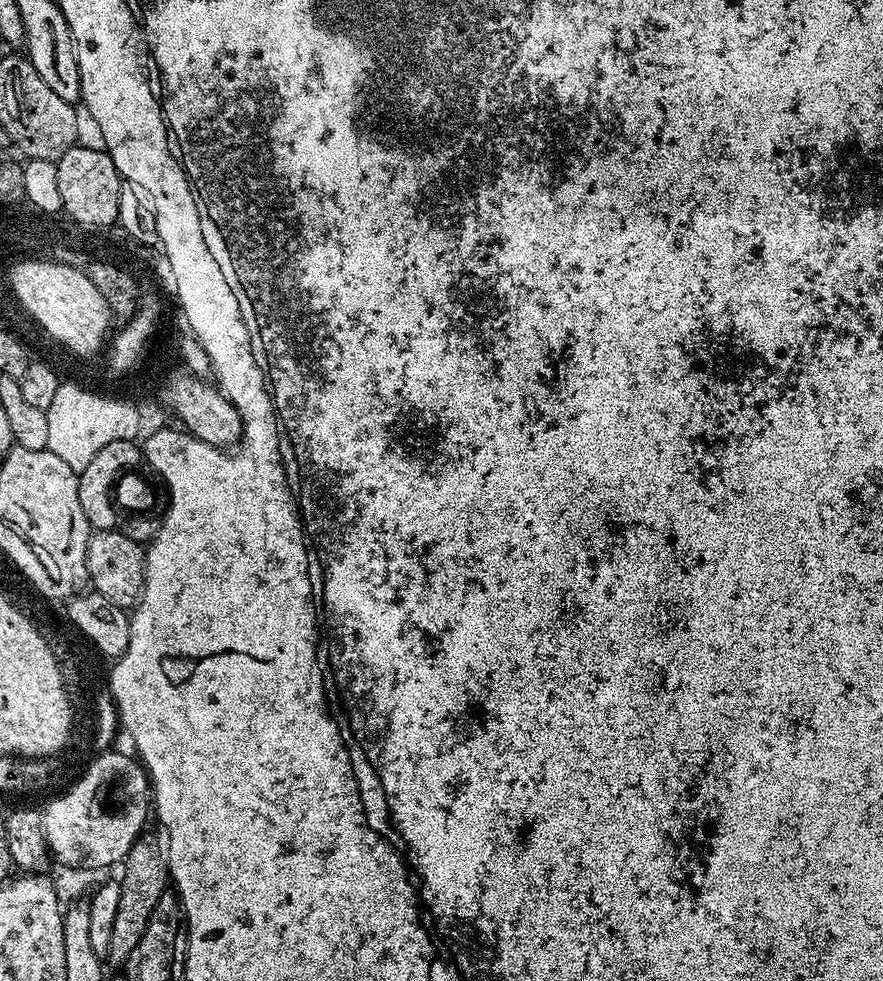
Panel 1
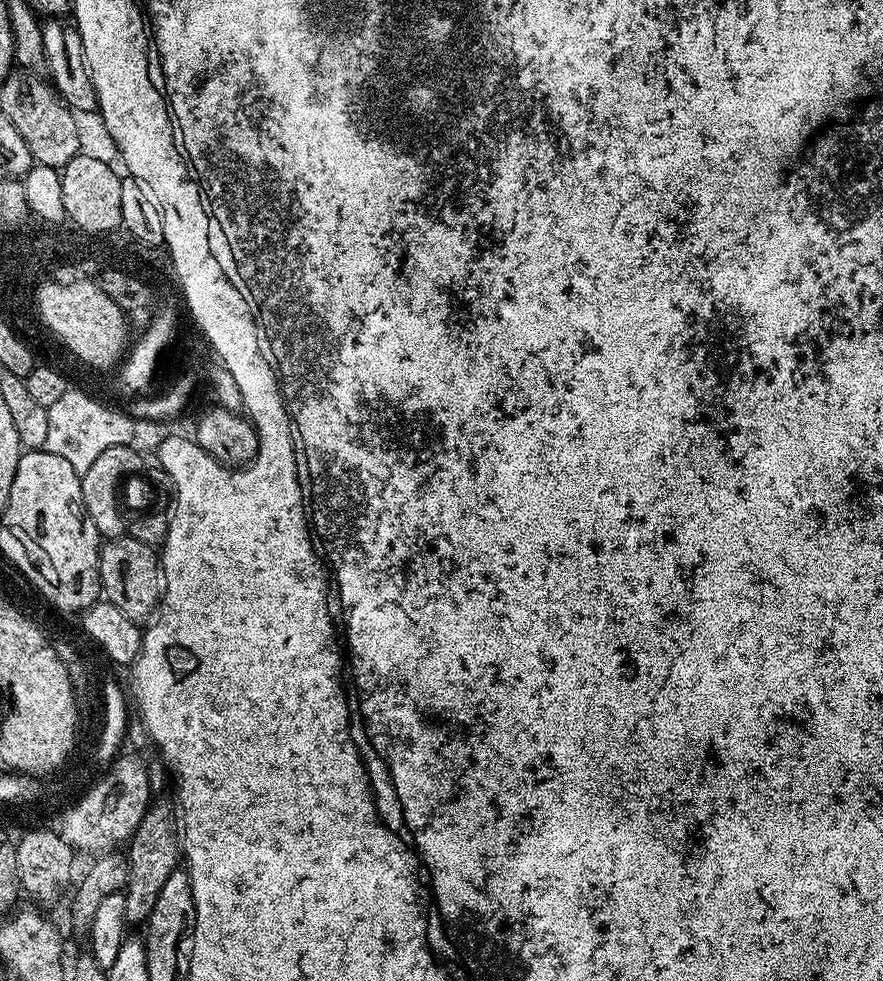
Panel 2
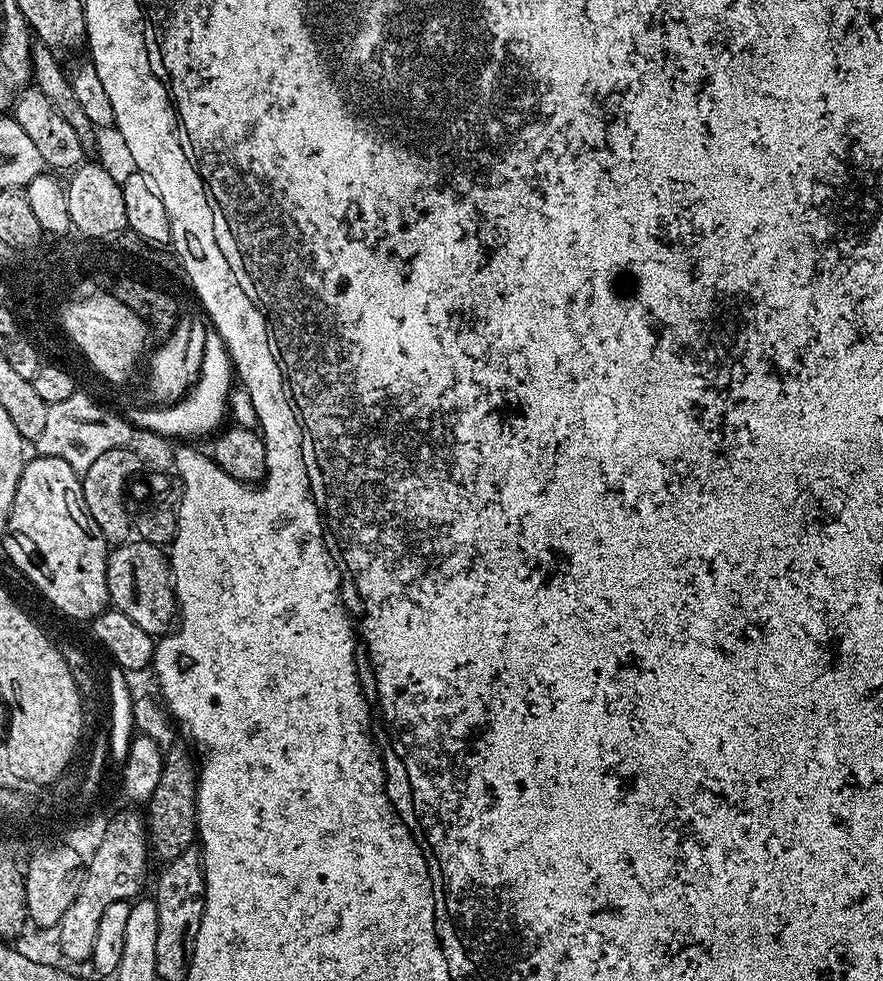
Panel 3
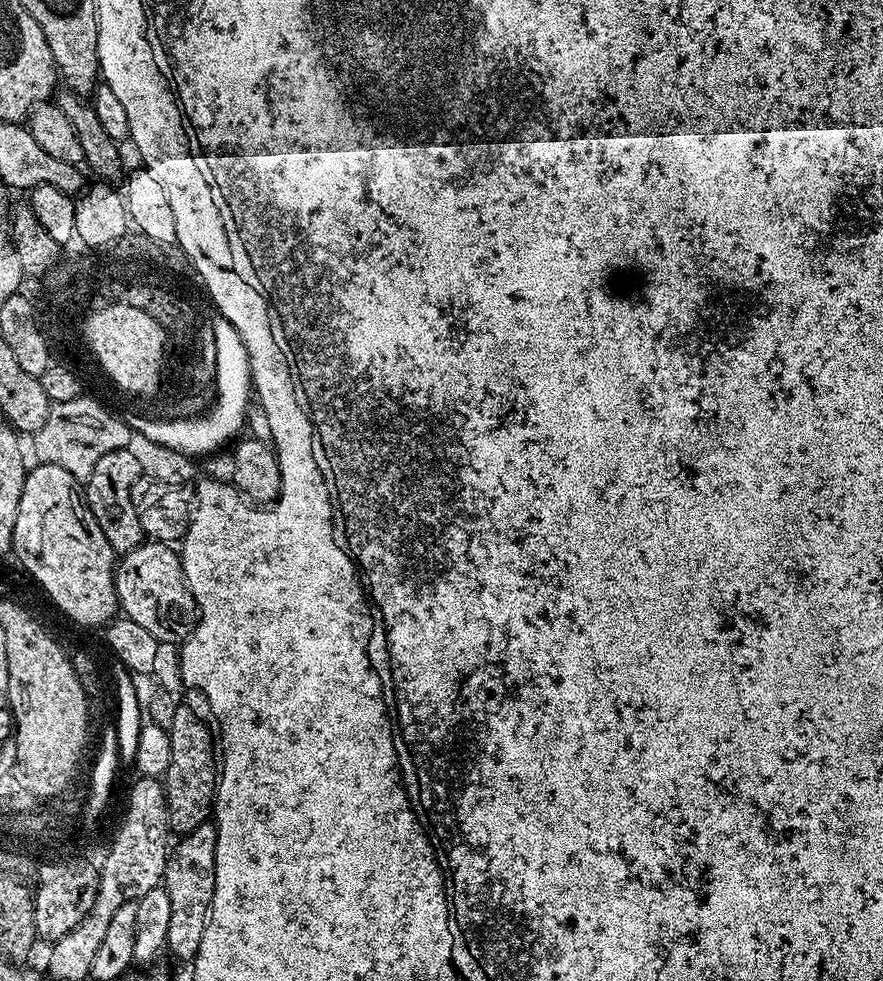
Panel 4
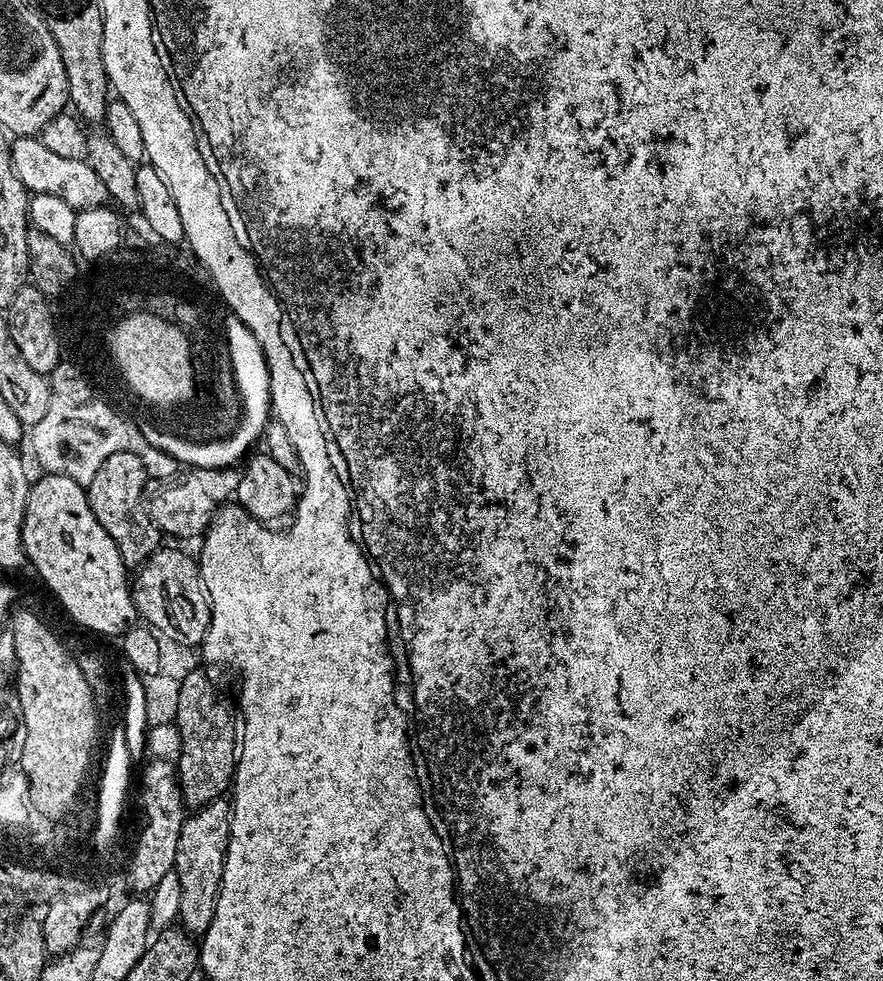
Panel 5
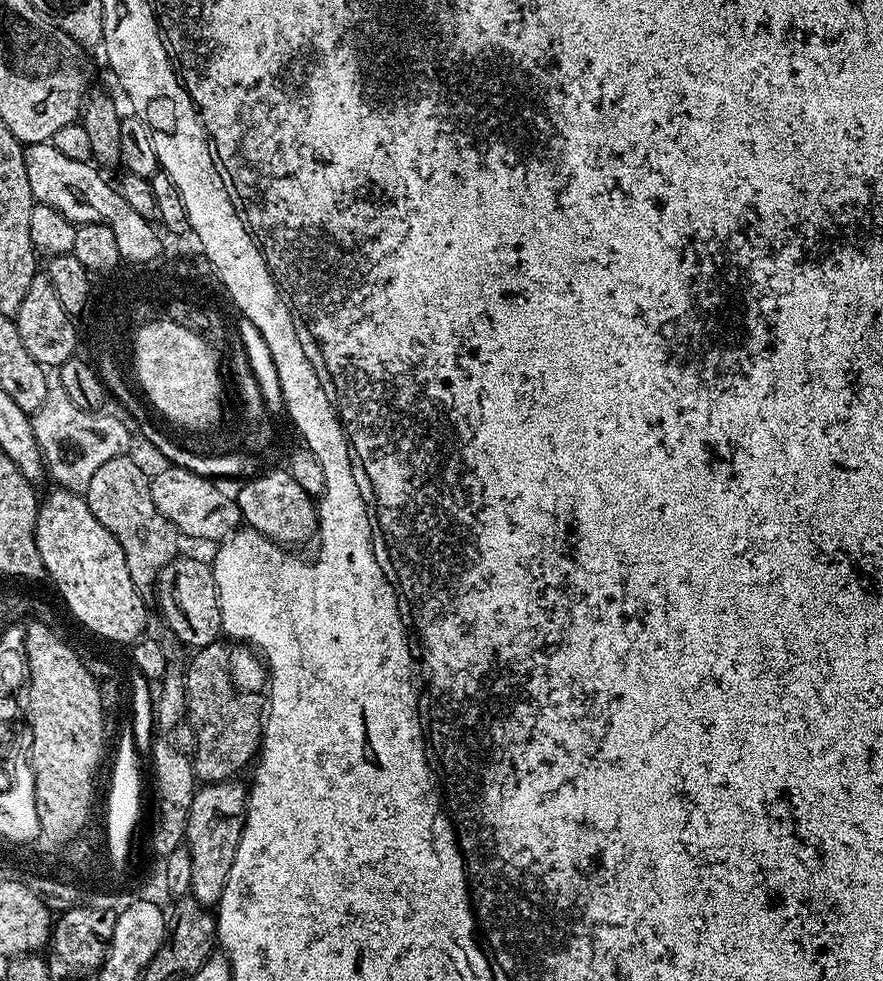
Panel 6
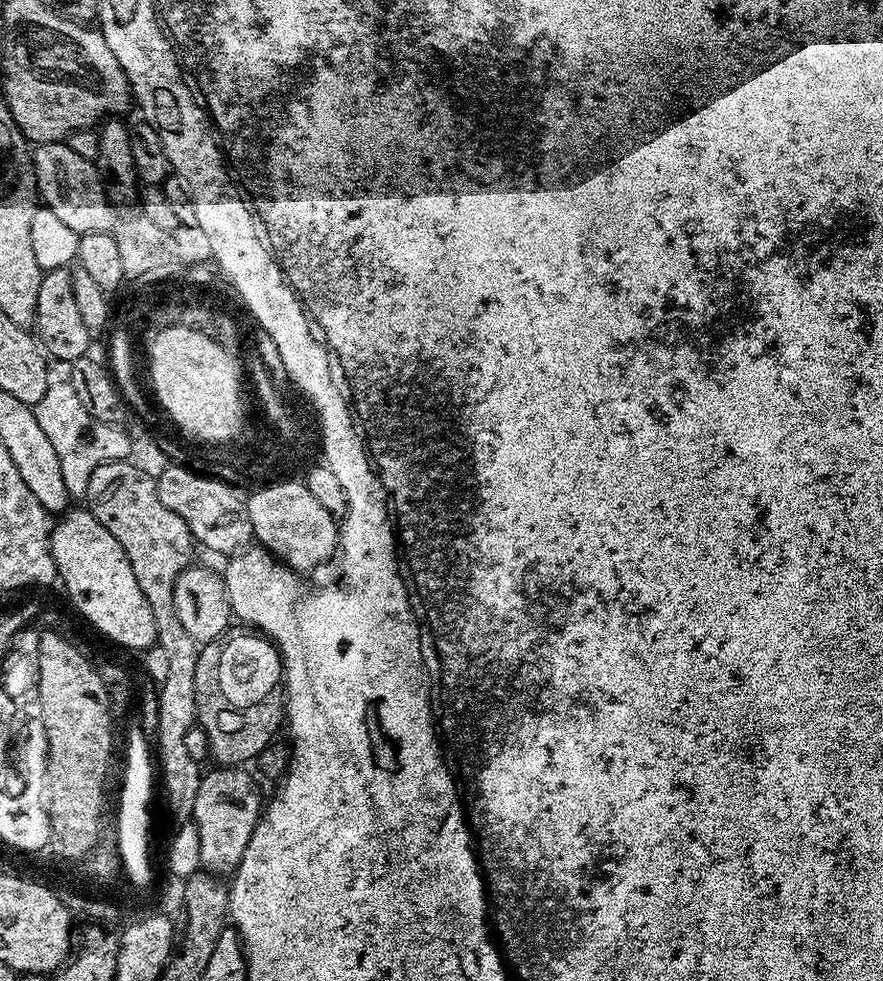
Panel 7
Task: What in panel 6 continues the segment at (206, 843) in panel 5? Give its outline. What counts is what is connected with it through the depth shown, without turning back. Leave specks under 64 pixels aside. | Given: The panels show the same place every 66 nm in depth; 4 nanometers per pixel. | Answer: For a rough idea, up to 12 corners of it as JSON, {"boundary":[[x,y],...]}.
{"boundary":[[197,787],[186,837],[190,894],[219,905],[238,854],[248,788]]}

